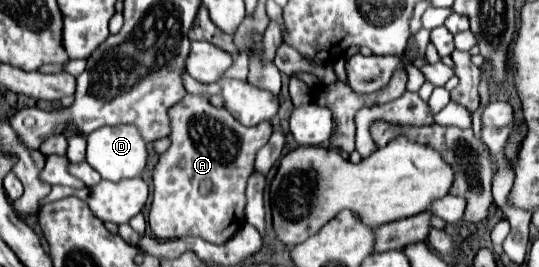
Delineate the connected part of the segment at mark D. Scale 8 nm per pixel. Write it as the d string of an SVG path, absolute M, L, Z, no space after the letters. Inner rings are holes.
M120 124L120 126L104 126L96 132L86 136L88 148L86 148L86 162L104 178L110 182L120 182L122 178L136 178L142 174L148 162L148 144L142 138L140 130L132 124Z

